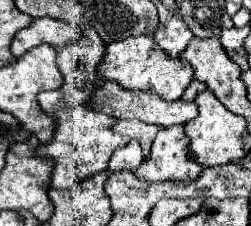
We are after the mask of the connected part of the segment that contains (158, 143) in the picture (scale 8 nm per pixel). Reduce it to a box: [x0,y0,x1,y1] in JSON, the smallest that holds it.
[135,125,203,181]

